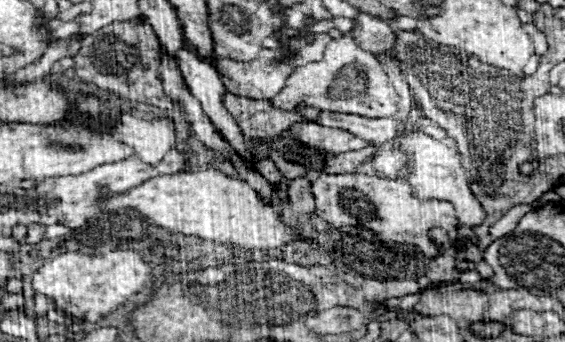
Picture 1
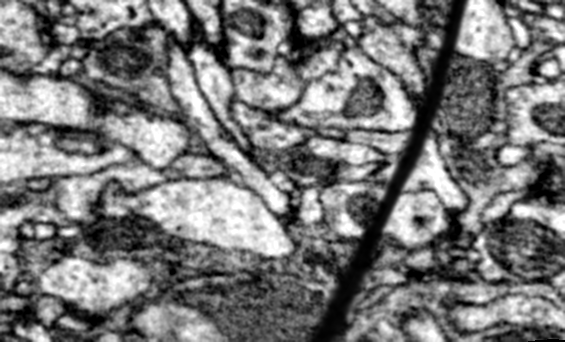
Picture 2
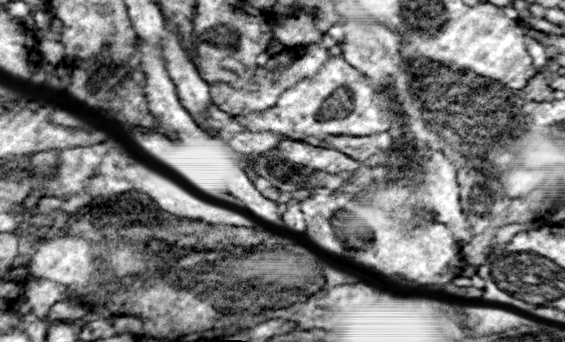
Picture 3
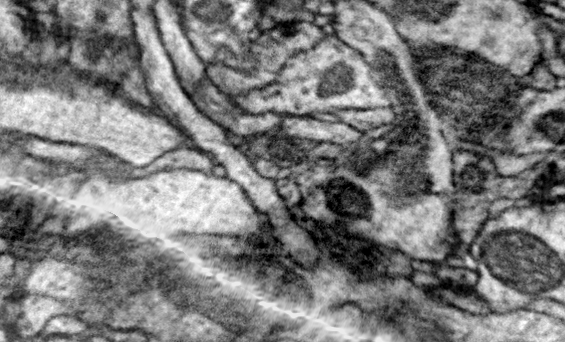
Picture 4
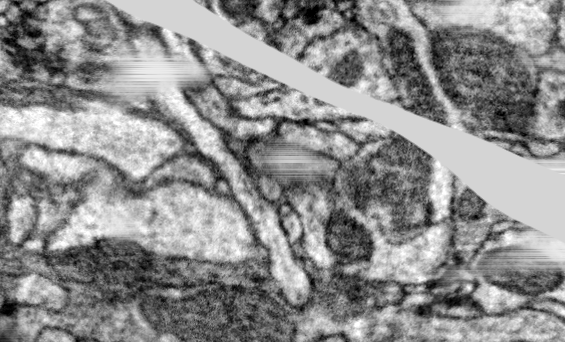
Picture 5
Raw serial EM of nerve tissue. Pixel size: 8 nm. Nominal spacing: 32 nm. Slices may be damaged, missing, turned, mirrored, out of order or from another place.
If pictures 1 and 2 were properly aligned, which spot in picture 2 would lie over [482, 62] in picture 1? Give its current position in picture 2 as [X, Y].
[460, 52]

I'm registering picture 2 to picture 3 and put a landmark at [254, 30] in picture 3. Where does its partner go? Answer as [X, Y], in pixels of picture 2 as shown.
[275, 18]

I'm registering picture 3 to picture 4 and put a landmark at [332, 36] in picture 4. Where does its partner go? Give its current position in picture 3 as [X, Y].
[339, 59]

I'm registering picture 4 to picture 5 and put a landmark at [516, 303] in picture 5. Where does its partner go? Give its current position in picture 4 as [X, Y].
[519, 303]

